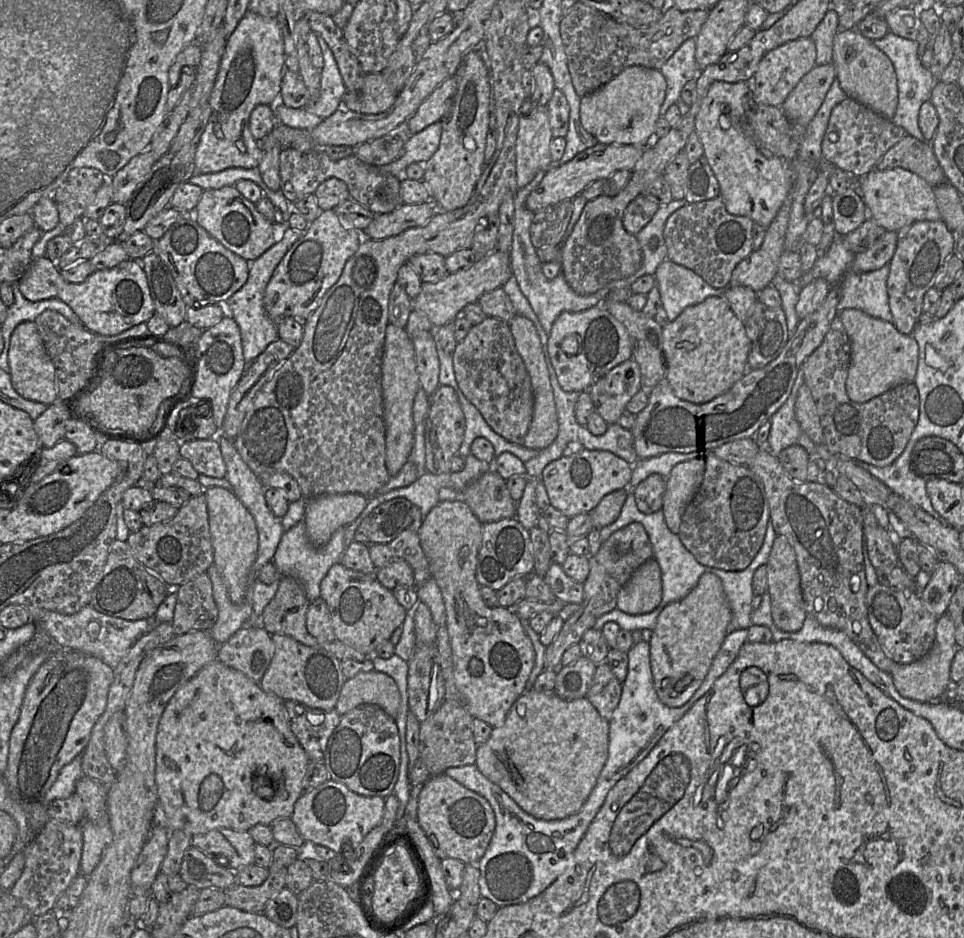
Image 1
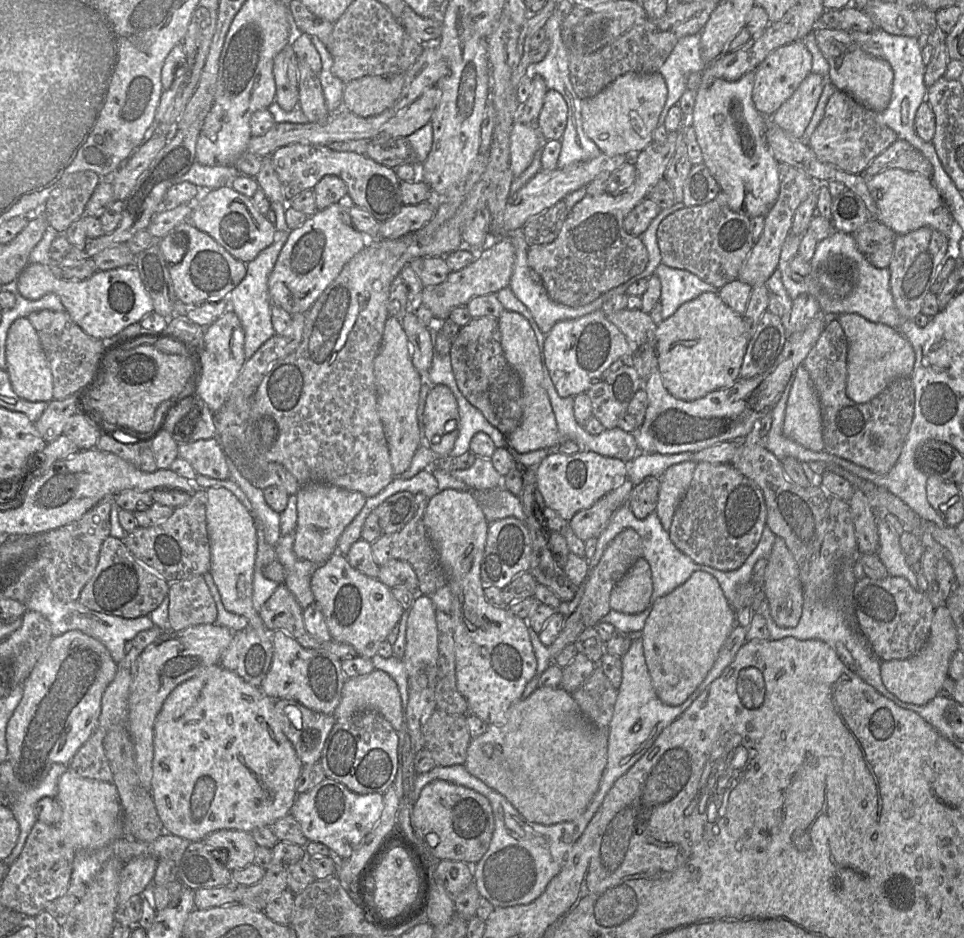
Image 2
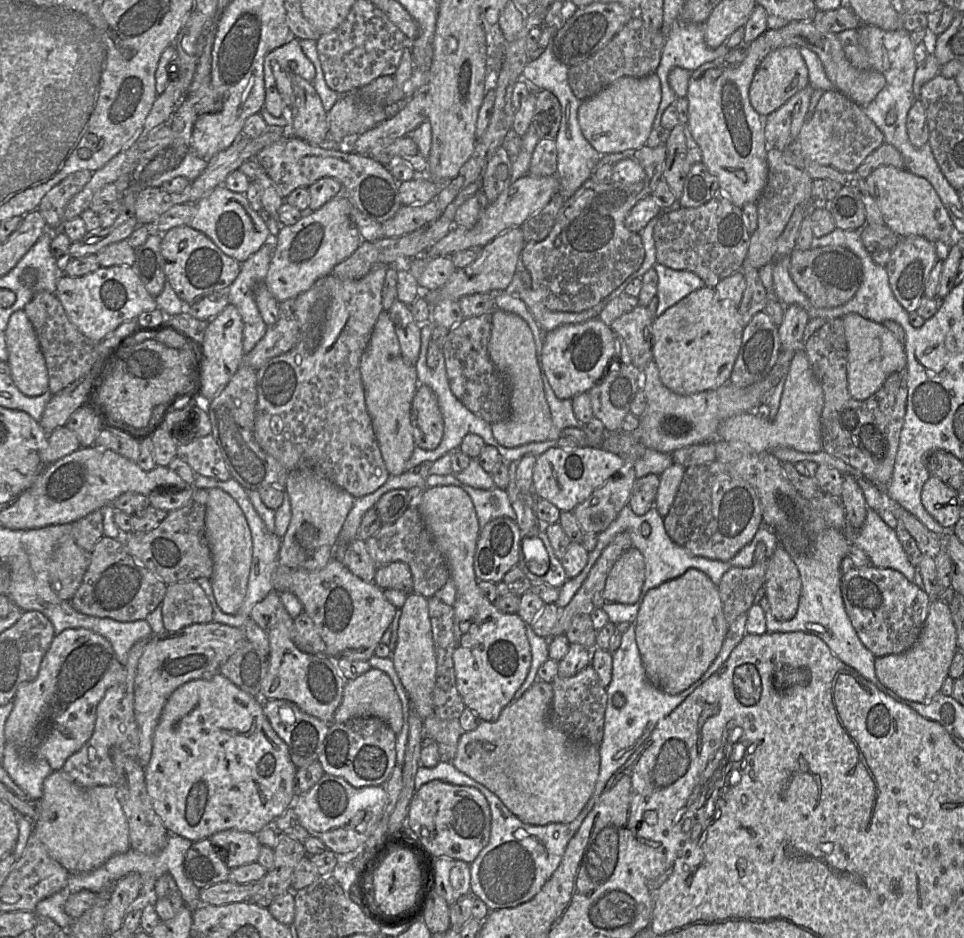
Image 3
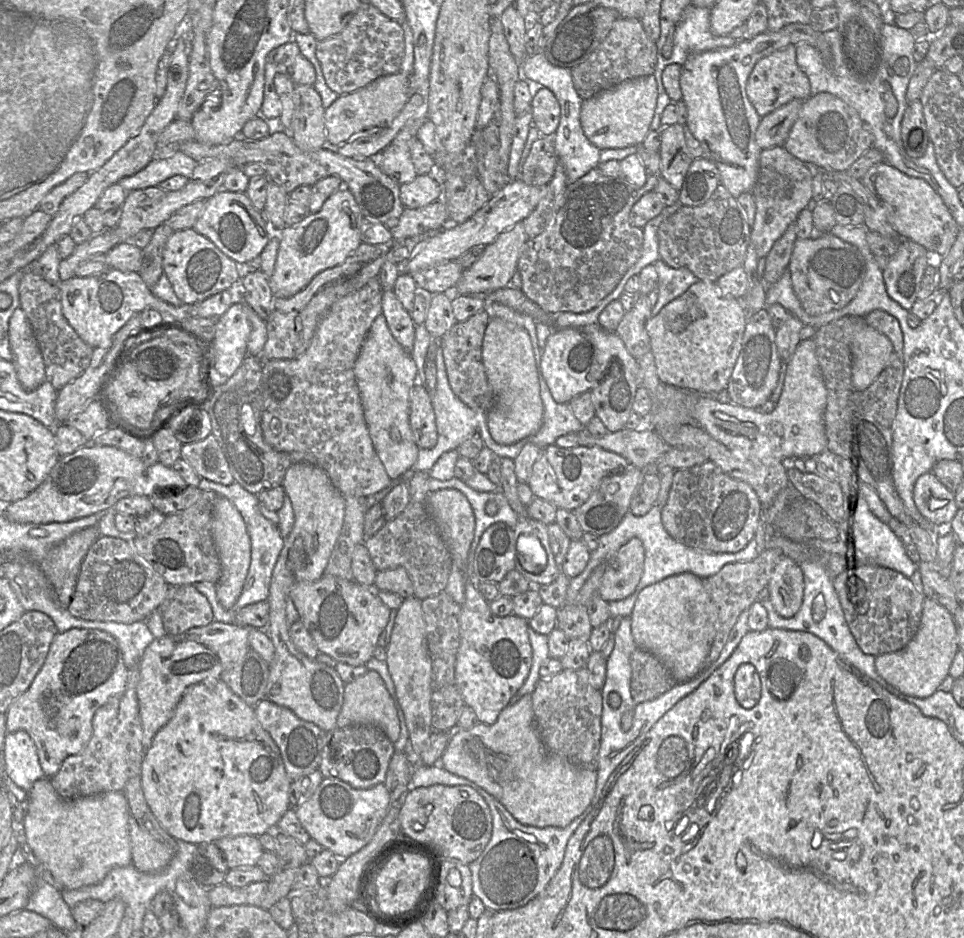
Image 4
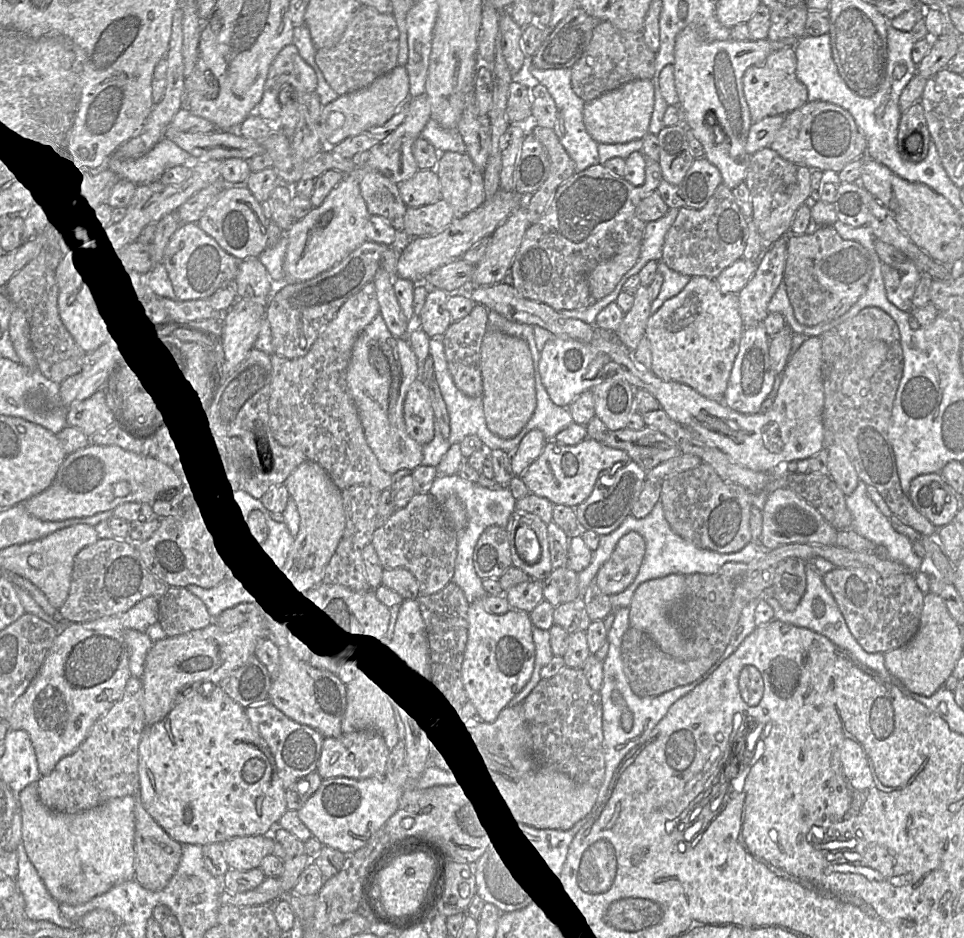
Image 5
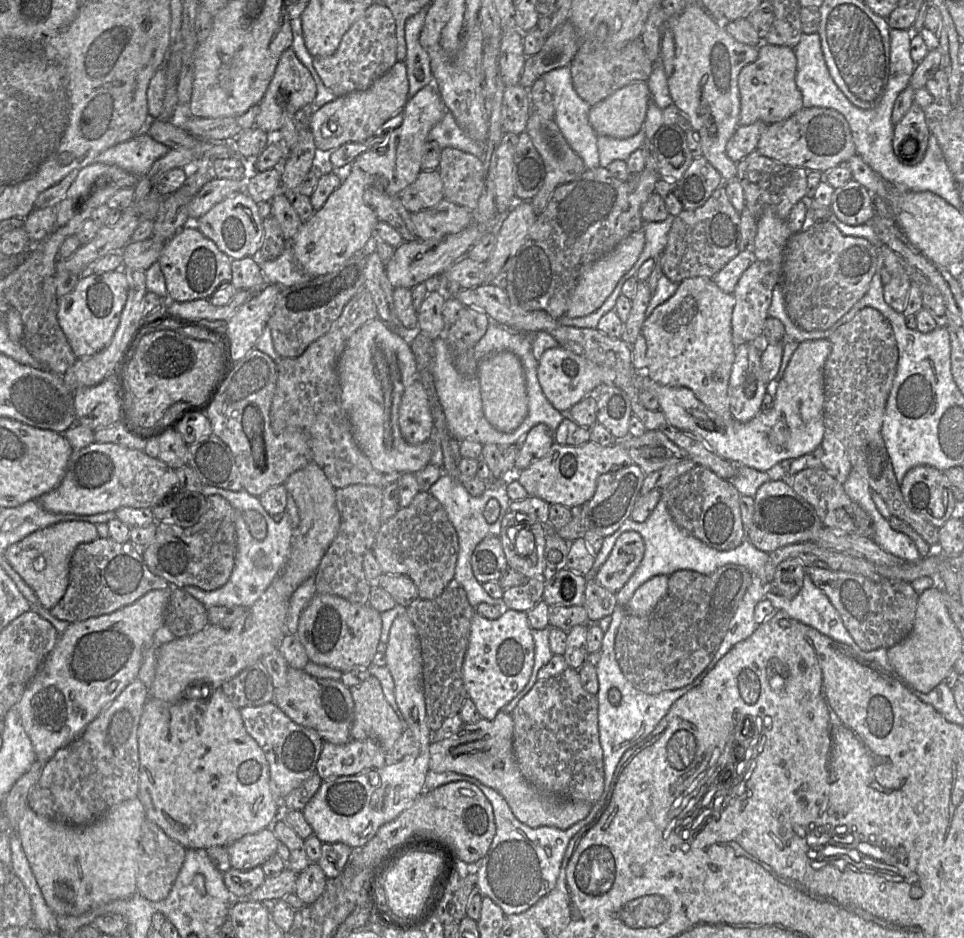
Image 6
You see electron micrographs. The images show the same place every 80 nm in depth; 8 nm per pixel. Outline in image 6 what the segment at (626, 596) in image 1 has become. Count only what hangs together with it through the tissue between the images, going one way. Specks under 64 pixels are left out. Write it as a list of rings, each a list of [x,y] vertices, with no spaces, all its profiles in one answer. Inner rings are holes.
[[[638,532],[623,533],[617,539],[609,557],[597,572],[595,581],[616,594],[640,565],[644,551],[644,541]]]

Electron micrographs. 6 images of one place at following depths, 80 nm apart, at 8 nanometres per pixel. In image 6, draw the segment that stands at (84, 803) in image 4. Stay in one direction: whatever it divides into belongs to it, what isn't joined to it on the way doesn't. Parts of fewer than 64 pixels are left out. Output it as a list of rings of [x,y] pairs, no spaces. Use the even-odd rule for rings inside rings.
[[[138,797],[113,806],[95,822],[79,826],[49,820],[26,805],[17,836],[49,908],[56,915],[79,916],[137,893],[140,838],[146,819]]]

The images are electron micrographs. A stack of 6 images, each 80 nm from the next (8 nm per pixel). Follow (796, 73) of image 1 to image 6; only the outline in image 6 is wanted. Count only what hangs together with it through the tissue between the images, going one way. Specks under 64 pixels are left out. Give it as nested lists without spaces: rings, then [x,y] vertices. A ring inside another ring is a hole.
[[[762,42],[756,61],[742,68],[738,76],[740,92],[739,125],[747,126],[762,121],[768,125],[783,121],[803,106],[803,98],[796,85],[797,59],[793,48]]]

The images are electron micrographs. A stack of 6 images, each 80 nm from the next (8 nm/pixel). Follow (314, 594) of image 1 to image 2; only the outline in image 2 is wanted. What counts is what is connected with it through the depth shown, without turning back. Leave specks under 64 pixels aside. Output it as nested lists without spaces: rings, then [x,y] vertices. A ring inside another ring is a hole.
[[[295,532],[280,537],[275,546],[276,560],[285,569],[285,585],[304,610],[315,601],[311,578],[322,564],[298,558],[293,550],[294,541]]]

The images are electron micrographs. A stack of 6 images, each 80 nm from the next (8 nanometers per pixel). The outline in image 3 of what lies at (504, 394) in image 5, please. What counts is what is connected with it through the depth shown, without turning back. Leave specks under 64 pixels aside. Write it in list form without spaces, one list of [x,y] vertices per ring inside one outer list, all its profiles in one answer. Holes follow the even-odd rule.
[[[495,310],[492,313],[488,353],[494,366],[506,380],[510,392],[510,416],[506,420],[491,424],[494,438],[506,448],[546,441],[552,427],[552,419],[538,366],[536,345],[526,321],[514,313]]]

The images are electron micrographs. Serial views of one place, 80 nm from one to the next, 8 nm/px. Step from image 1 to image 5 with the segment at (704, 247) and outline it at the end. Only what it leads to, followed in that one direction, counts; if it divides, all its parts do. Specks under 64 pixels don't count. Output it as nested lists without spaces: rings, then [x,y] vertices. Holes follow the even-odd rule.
[[[721,183],[703,208],[679,209],[665,236],[661,261],[671,270],[683,275],[716,279],[724,269],[743,257],[747,238],[746,218],[731,189]]]

